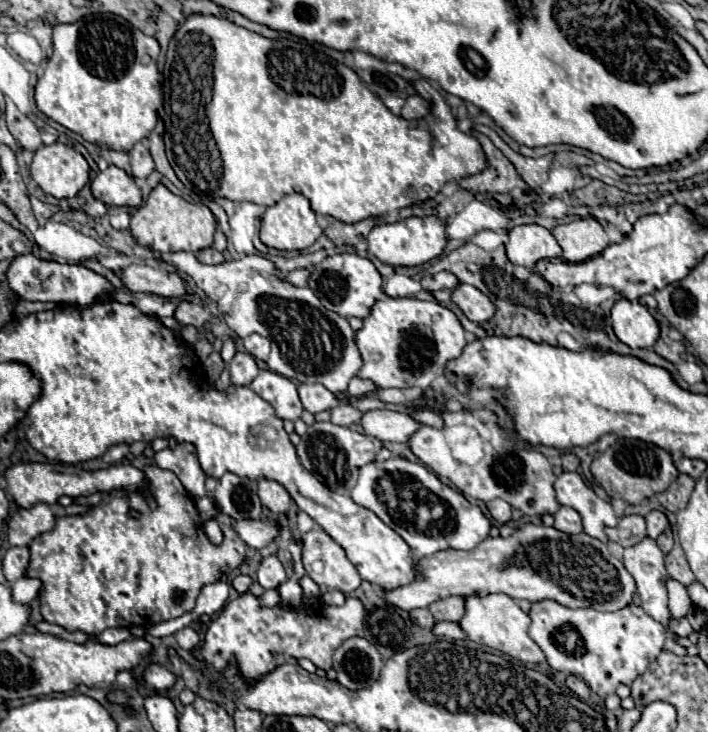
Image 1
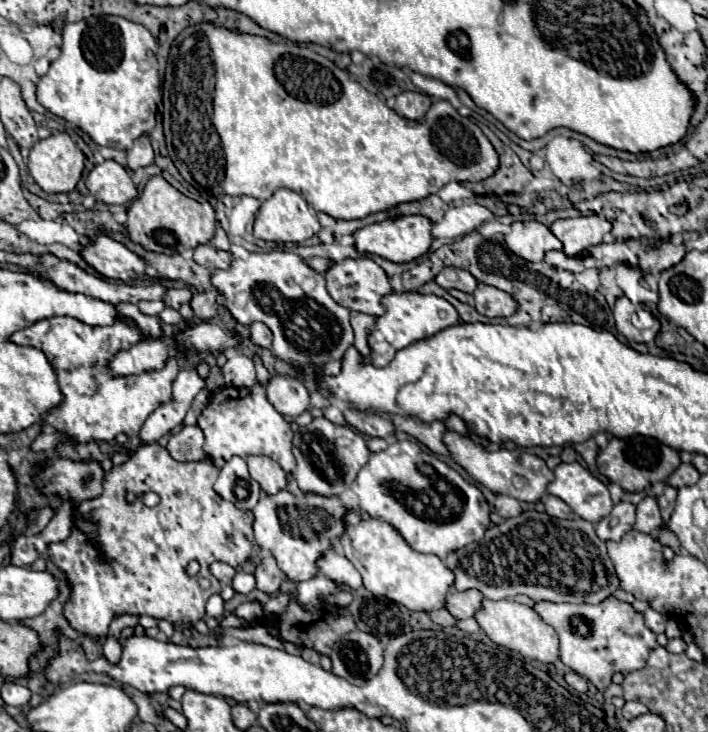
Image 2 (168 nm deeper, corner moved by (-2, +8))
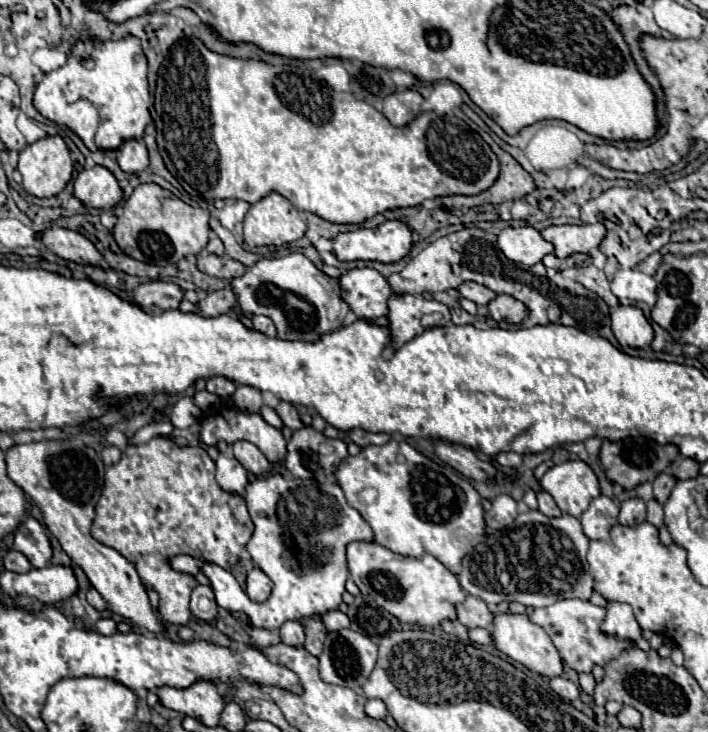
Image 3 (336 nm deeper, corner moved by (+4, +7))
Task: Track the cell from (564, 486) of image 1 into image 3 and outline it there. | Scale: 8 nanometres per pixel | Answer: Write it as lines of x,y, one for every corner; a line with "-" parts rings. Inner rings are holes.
580,459
550,467
540,485
554,497
562,513
580,517
592,499
600,495
600,485
594,471

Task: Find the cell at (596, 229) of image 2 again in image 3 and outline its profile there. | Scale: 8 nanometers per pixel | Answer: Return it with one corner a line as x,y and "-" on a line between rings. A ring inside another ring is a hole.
602,223
594,225
550,225
542,231
542,237
556,247
556,257
568,257
572,253
588,253
598,247
606,235

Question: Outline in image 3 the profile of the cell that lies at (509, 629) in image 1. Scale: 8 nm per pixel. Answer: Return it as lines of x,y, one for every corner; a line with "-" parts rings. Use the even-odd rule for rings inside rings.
494,611
494,623
492,623
490,633
492,633
492,641
494,641
498,651
502,651
510,659
522,663
530,671
546,675
546,677
562,675
562,659
560,659
556,647
552,645
546,631
540,625
532,623
528,615
514,615
514,613
508,613
508,611
504,611
504,613

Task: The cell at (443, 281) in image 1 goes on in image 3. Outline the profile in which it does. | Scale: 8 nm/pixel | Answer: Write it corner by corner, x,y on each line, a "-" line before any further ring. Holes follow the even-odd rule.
464,281
464,283
458,287
458,293
460,293
462,297
474,301
476,305
486,305
486,303
494,297
494,293
492,293
488,287
478,285
478,283
474,283
474,281

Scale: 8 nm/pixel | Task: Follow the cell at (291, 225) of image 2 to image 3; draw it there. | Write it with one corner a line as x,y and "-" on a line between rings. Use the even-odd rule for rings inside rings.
270,193
254,203
244,217
244,241
250,247
292,243
306,233
298,209
280,193

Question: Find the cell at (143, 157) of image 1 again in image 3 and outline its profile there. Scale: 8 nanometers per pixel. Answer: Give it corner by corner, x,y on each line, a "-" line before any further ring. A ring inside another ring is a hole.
126,141
116,151
116,161
122,171
138,173
148,167
148,151
142,141

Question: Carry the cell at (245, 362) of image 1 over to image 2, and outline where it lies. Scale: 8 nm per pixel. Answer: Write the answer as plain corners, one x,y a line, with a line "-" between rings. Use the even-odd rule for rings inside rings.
232,354
222,368
222,374
224,374
224,384
226,386
250,388
250,386
256,384
254,362
244,354

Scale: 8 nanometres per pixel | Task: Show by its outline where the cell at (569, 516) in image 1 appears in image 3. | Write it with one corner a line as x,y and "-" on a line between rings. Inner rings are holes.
546,491
538,493
538,511
544,513
546,517
560,517
562,515
562,511
558,509
558,505
554,503
554,499

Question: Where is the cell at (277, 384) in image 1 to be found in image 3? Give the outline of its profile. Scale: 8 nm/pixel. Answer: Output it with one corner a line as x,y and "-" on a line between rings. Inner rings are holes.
280,401
274,411
280,415
282,423
284,423
286,427
290,427
292,431
296,431
298,427
302,427
302,421
300,421
300,417
298,417
298,411
296,411
296,407
294,407
292,403

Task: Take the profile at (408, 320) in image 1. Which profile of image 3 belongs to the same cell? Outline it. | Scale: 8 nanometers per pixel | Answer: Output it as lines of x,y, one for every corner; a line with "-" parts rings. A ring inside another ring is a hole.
392,295
388,299
388,329
390,345
384,349
386,355
394,355
398,347
424,333
422,317
440,315
440,323
450,325
450,309
434,299
424,299
422,295

